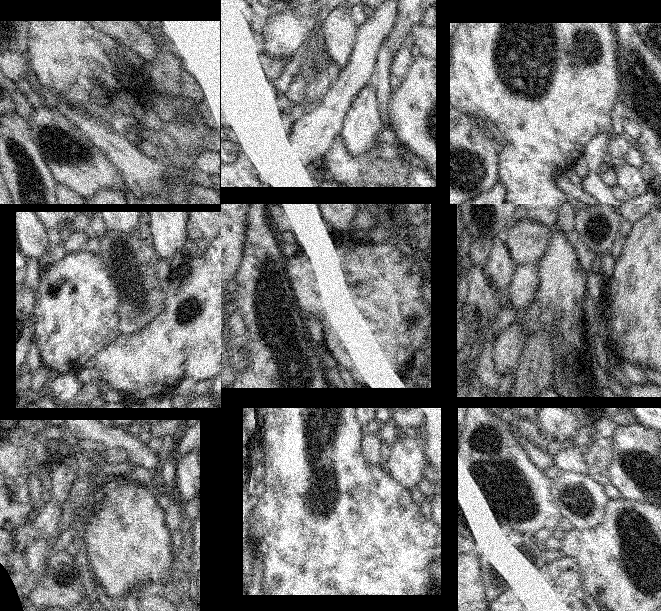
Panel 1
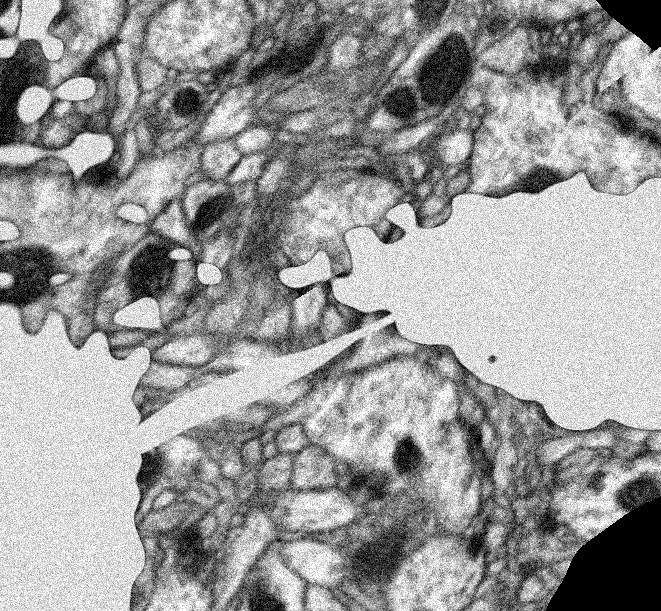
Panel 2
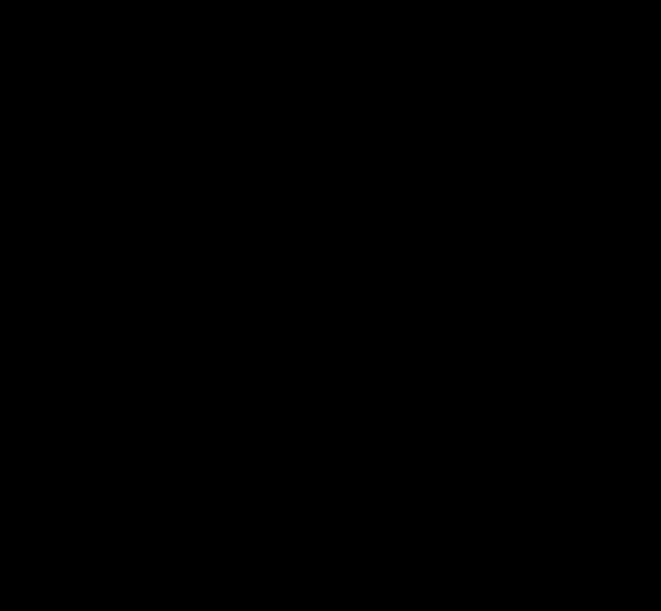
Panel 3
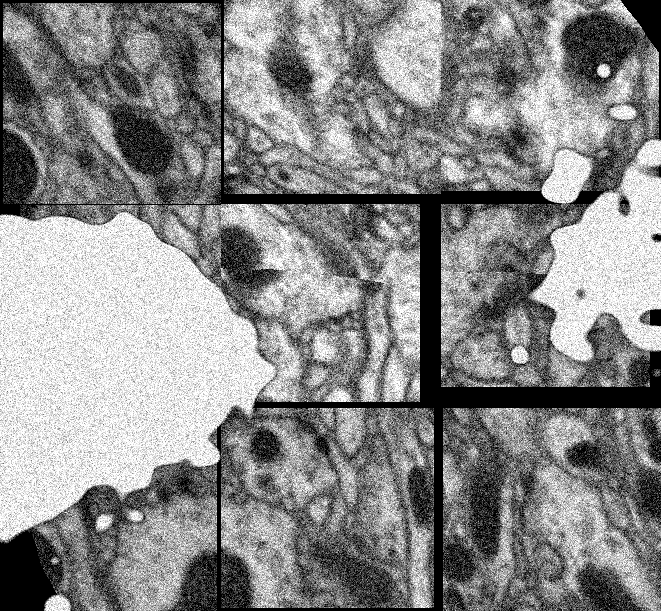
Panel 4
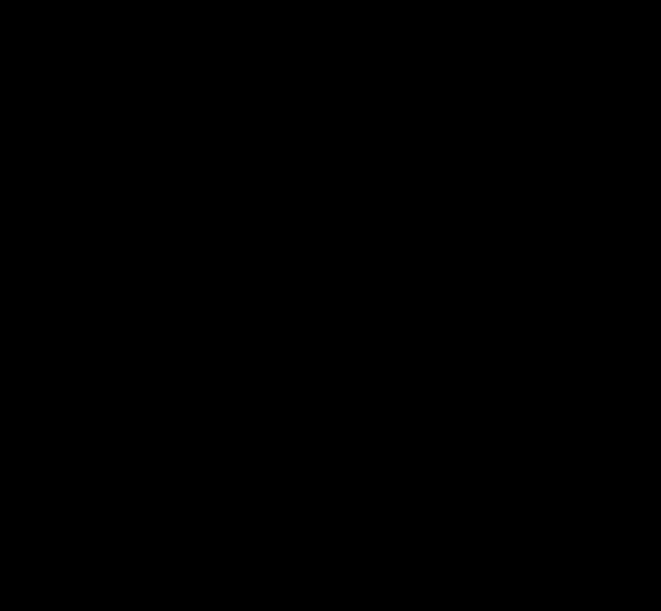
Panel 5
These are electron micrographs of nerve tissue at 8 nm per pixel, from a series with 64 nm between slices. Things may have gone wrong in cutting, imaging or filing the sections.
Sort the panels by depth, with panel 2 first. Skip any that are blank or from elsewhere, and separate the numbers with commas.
2, 1, 4

